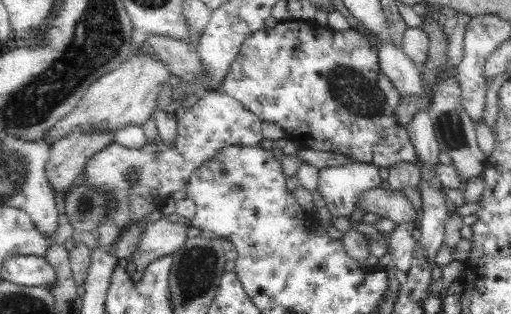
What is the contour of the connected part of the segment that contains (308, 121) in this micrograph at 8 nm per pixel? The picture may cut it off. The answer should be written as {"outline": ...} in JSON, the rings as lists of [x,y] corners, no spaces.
{"outline":[[[290,19],[279,21],[274,28],[262,28],[244,40],[235,62],[232,62],[232,66],[228,68],[226,78],[224,78],[222,92],[237,102],[240,102],[246,110],[252,112],[257,118],[260,118],[260,121],[266,120],[266,123],[274,123],[281,126],[287,137],[291,137],[294,141],[299,142],[299,148],[342,153],[344,156],[350,157],[354,162],[360,162],[362,164],[388,170],[390,170],[392,166],[398,166],[400,162],[413,164],[422,170],[422,168],[420,168],[418,154],[416,154],[414,145],[409,139],[406,127],[397,122],[395,111],[400,105],[401,97],[396,87],[394,87],[394,84],[392,84],[380,67],[380,55],[378,55],[378,51],[376,51],[376,44],[372,43],[372,40],[368,39],[368,36],[354,29],[349,29],[344,32],[335,32],[328,26],[323,28],[314,20],[293,21]]]}

